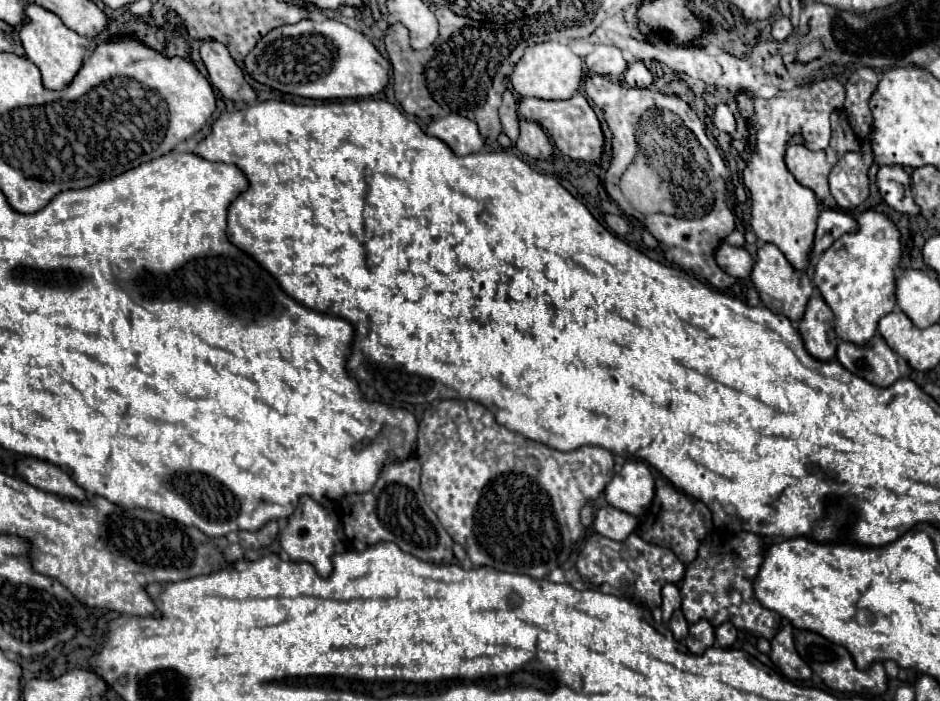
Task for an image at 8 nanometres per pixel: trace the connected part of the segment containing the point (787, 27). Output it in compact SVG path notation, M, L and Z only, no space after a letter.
M781 17L773 23L771 35L775 41L785 41L787 37L791 37L791 33L793 33L793 27L791 27L791 21L787 17Z

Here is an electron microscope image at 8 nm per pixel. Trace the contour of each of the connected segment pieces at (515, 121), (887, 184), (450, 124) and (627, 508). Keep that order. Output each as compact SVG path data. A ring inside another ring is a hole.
M511 91L503 93L503 105L499 107L499 119L503 125L503 133L515 143L519 137L519 117L517 117L517 103Z
M881 167L877 171L877 189L891 209L903 215L919 215L919 209L911 197L911 179L901 167Z
M461 115L439 117L427 125L425 133L445 141L453 149L455 155L479 153L485 145L485 141L477 129L477 123L469 121L467 117L461 117Z
M629 461L605 487L605 499L629 515L643 515L655 495L655 481L643 461Z

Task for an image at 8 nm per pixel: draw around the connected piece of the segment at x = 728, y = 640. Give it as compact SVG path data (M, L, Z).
M725 623L725 625L717 627L717 631L715 631L715 637L717 637L717 643L719 643L719 647L723 647L723 649L729 649L729 647L733 645L733 641L737 639L737 629L733 627L733 623Z

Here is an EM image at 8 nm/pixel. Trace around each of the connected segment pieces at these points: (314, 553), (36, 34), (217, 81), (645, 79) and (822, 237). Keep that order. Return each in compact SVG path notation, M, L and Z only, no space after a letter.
M305 495L305 497L301 497L295 513L289 517L287 527L281 531L279 541L291 561L311 563L321 577L329 577L333 571L331 557L335 553L343 551L343 535L339 531L339 525L341 525L341 521L333 511L323 509L319 503L315 503L311 497Z
M27 5L25 13L31 19L31 23L27 23L19 29L19 39L23 43L25 57L29 61L33 61L37 65L37 69L41 71L45 89L65 89L65 85L69 85L69 81L73 81L73 77L81 69L83 61L87 59L91 41L87 37L77 35L69 27L65 27L63 21L55 13L43 9L39 5Z
M217 41L201 43L201 59L209 73L209 83L223 95L223 99L233 103L253 103L257 101L255 91L245 83L243 71L237 67L225 45Z
M635 61L625 71L625 83L629 87L649 87L653 83L653 75L641 61Z
M825 209L821 211L819 219L817 219L817 233L815 233L815 247L813 247L813 255L821 255L823 251L827 251L833 241L837 241L841 235L845 233L855 233L859 229L857 219L851 217L849 213L843 211L833 211L833 209Z

